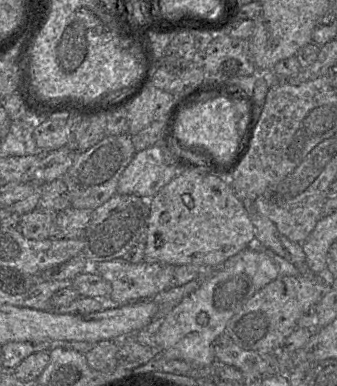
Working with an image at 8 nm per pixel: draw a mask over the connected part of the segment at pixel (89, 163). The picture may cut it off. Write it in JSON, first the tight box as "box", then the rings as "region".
{"box":[62,133,135,210],"region":[[[128,133],[106,135],[91,148],[76,152],[71,167],[62,177],[69,192],[70,206],[94,210],[108,201],[117,193],[120,176],[135,153],[132,136]]]}

